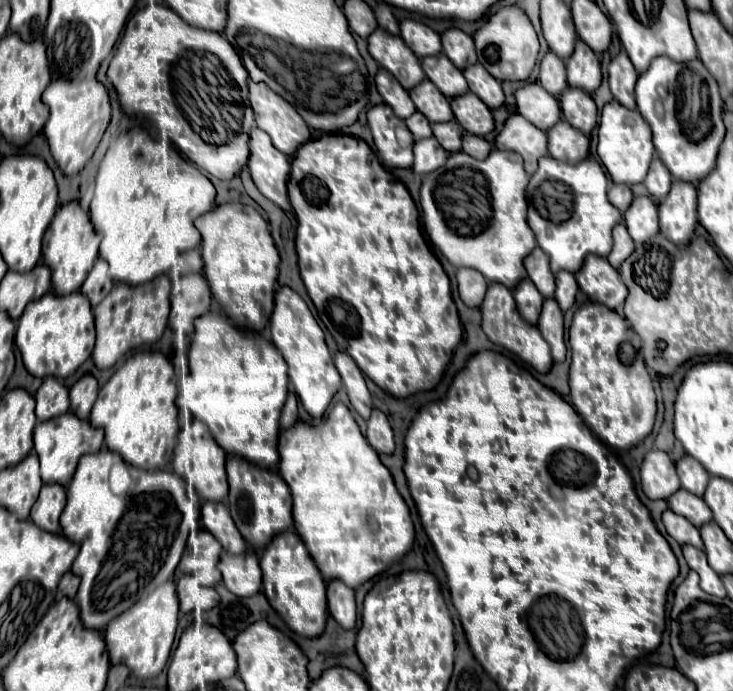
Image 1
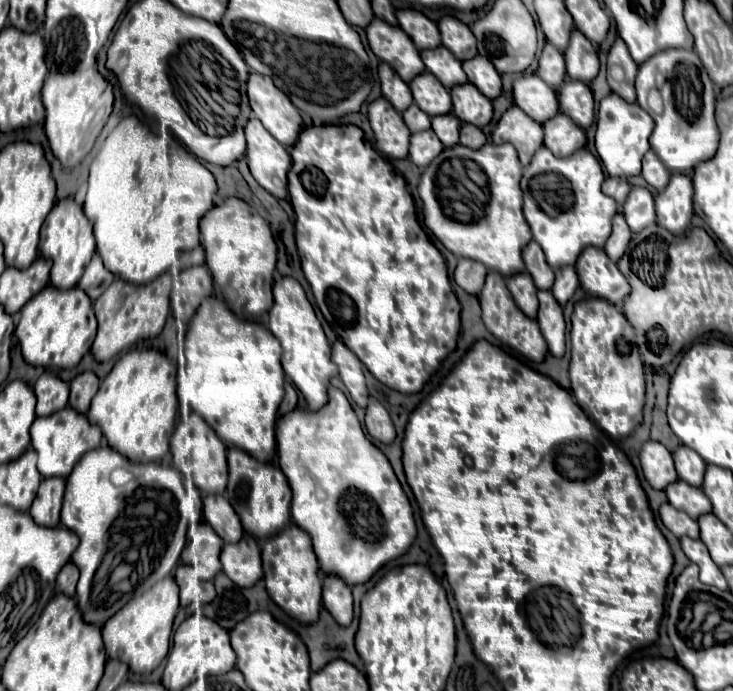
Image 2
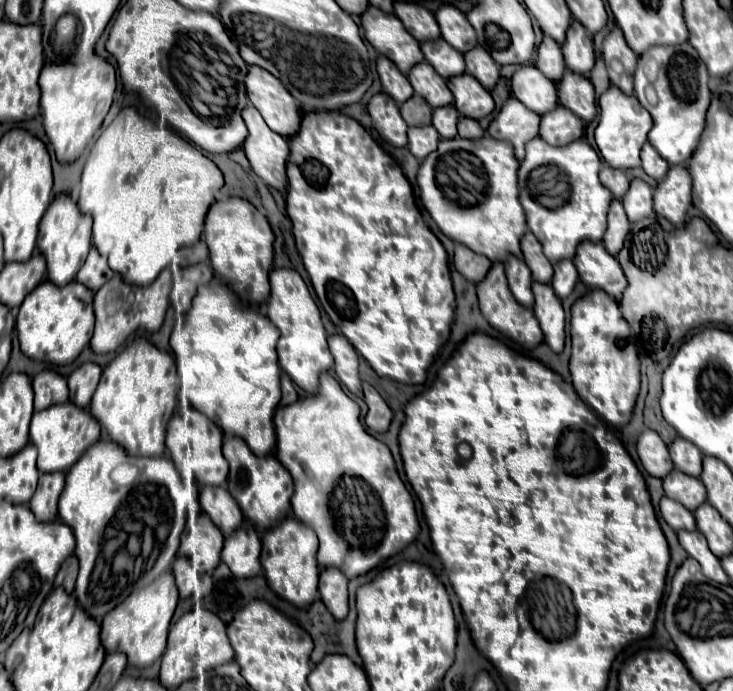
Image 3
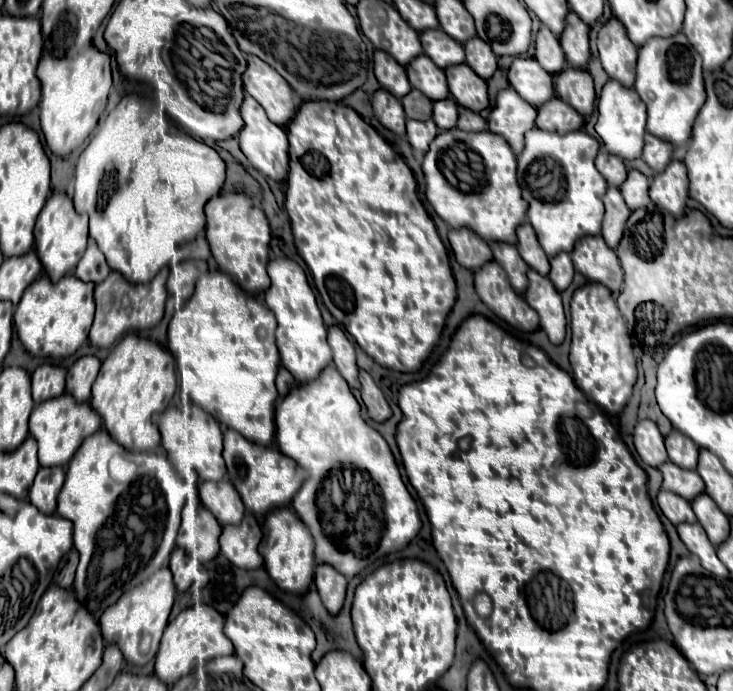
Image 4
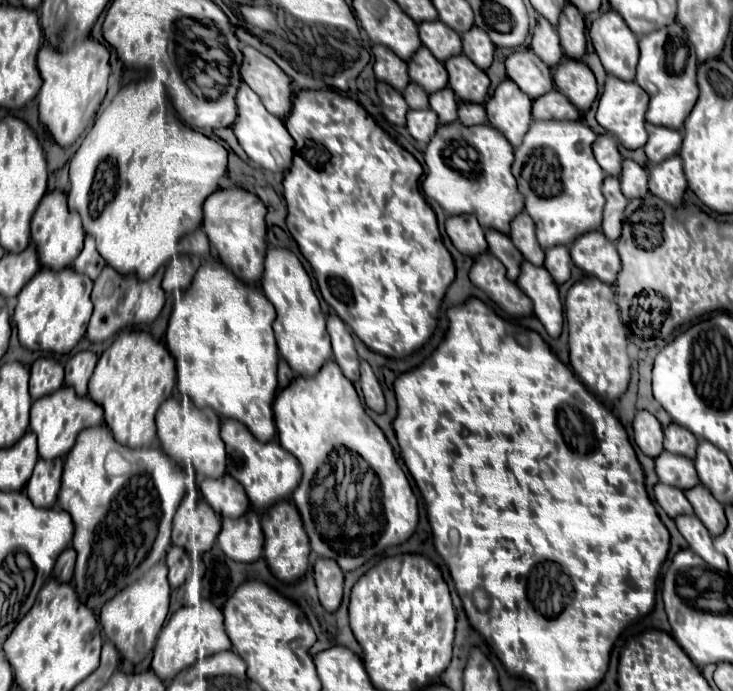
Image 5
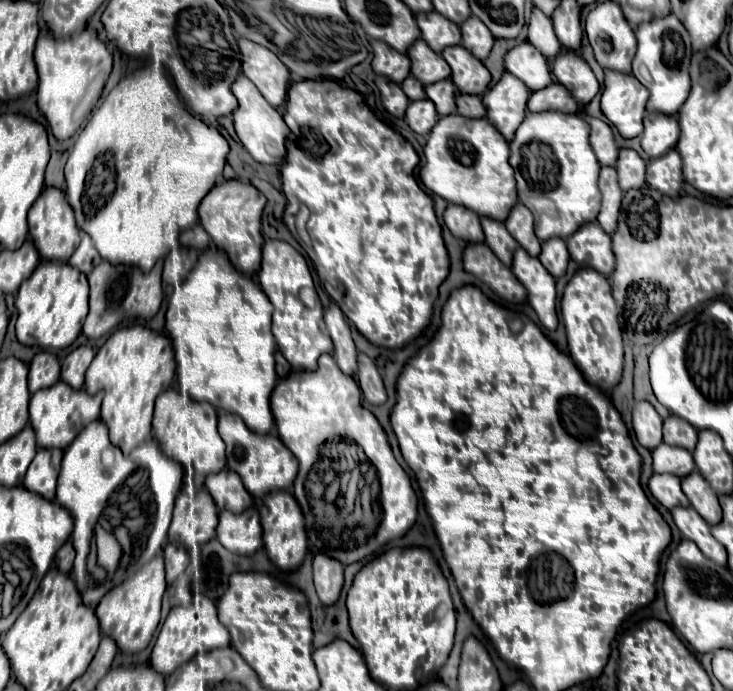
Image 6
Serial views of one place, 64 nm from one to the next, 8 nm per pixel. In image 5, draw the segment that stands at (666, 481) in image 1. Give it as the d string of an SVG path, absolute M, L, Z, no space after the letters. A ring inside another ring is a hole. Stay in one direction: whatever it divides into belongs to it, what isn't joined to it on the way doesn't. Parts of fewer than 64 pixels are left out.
M638 410L634 416L634 440L640 446L640 450L656 458L664 450L662 436L664 432L658 418L648 410Z

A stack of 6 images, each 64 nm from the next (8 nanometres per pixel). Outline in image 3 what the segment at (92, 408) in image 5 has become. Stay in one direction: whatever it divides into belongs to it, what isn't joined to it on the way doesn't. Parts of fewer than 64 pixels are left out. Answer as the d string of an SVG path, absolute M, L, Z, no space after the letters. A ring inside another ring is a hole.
M72 402L52 404L46 410L34 412L30 422L30 442L38 448L38 464L40 472L66 472L82 452L100 438L100 424L98 420L86 410L78 408Z

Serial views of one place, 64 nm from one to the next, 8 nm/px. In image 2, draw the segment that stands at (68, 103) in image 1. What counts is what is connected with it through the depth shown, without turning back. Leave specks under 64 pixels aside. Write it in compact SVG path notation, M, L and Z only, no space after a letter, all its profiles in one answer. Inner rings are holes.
M72 70L66 74L48 72L42 88L42 102L46 108L44 130L50 148L64 168L74 168L92 150L96 136L112 112L114 86L98 70Z

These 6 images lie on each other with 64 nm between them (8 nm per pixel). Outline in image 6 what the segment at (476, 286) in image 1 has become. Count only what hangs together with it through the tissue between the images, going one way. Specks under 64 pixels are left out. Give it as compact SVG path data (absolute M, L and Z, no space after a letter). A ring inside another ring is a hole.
M448 204L444 210L444 222L452 230L454 236L460 236L466 242L482 242L482 226L480 216L472 212L470 208L464 208L460 204Z

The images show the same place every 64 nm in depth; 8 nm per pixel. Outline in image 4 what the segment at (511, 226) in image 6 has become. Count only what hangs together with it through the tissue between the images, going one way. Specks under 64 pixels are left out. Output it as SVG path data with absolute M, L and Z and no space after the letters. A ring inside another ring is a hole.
M522 222L522 224L518 226L518 230L516 230L516 236L518 236L516 248L518 248L520 256L524 258L524 262L526 262L530 268L536 268L536 272L548 274L550 262L548 262L548 256L544 256L544 250L540 248L540 244L538 244L538 240L536 240L536 232L534 232L532 224Z

